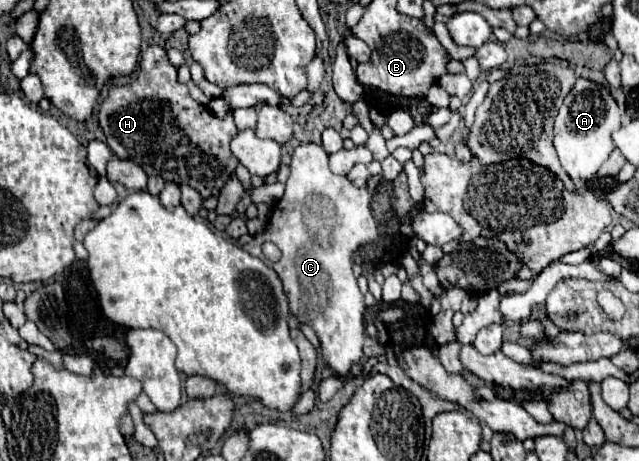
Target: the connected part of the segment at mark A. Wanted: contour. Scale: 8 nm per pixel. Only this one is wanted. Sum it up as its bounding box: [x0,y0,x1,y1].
[553,79,621,183]

